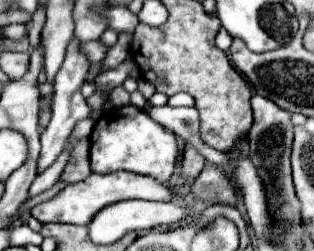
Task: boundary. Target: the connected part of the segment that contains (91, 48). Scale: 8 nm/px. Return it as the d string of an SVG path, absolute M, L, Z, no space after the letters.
M85 42L81 44L81 52L91 60L91 62L101 62L107 54L107 48L99 42Z

